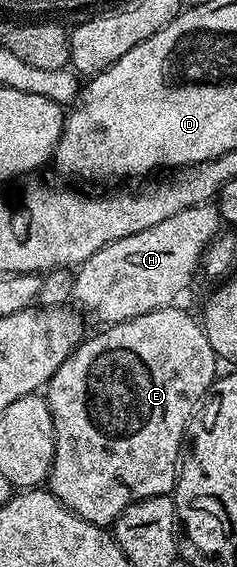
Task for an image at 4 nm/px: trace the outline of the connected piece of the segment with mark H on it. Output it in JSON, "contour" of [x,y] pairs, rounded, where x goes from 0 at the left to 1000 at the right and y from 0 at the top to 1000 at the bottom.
{"contour":[[[873,358],[726,379],[726,386],[692,386],[658,393],[658,400],[624,400],[624,407],[591,407],[574,414],[540,414],[523,422],[489,422],[456,429],[456,436],[422,436],[350,466],[325,469],[312,481],[308,529],[329,531],[325,543],[384,552],[435,575],[485,573],[540,563],[574,563],[574,556],[608,556],[624,549],[696,545],[730,540],[734,531],[802,503],[819,480],[840,480],[857,466],[886,427],[924,416],[928,384],[916,360]]]}

